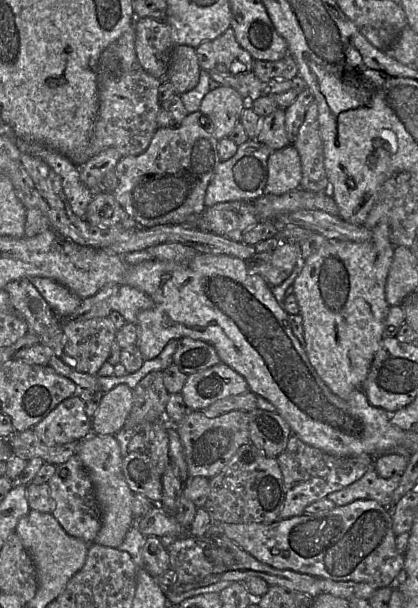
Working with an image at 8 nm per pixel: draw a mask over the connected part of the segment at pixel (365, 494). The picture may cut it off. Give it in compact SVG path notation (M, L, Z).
M373 462L359 480L342 490L329 494L326 498L334 502L336 506L344 506L355 500L374 500L391 511L392 494L400 480L401 475L394 475L387 479L380 477Z

